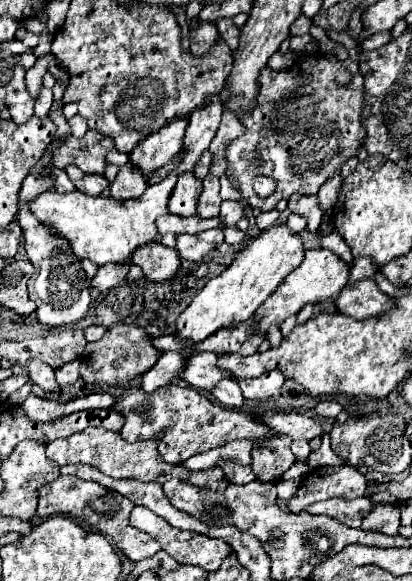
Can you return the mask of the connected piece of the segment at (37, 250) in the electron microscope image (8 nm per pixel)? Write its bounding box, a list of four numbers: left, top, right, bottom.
[19,140,91,326]

